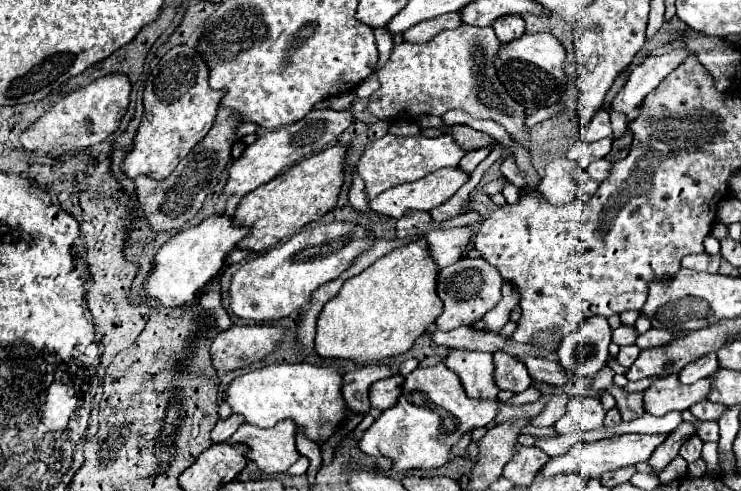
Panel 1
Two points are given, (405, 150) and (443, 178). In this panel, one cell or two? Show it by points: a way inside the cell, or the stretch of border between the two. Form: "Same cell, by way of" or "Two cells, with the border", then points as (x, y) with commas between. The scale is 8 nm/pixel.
Two cells, with the border (369, 200), (375, 199), (380, 193), (392, 187), (424, 178), (438, 169), (458, 166)

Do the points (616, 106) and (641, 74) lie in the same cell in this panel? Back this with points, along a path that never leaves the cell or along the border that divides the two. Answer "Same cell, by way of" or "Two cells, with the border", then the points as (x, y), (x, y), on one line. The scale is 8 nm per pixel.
Same cell, by way of (624, 106)

